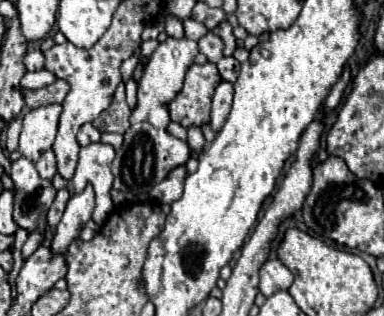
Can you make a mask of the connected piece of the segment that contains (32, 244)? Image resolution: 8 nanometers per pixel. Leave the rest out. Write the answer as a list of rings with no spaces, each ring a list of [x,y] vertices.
[[[32,233],[30,237],[28,237],[28,241],[24,243],[24,247],[22,247],[22,257],[24,257],[24,261],[28,259],[28,255],[40,245],[44,241],[44,237],[42,235],[38,235],[38,233]]]

